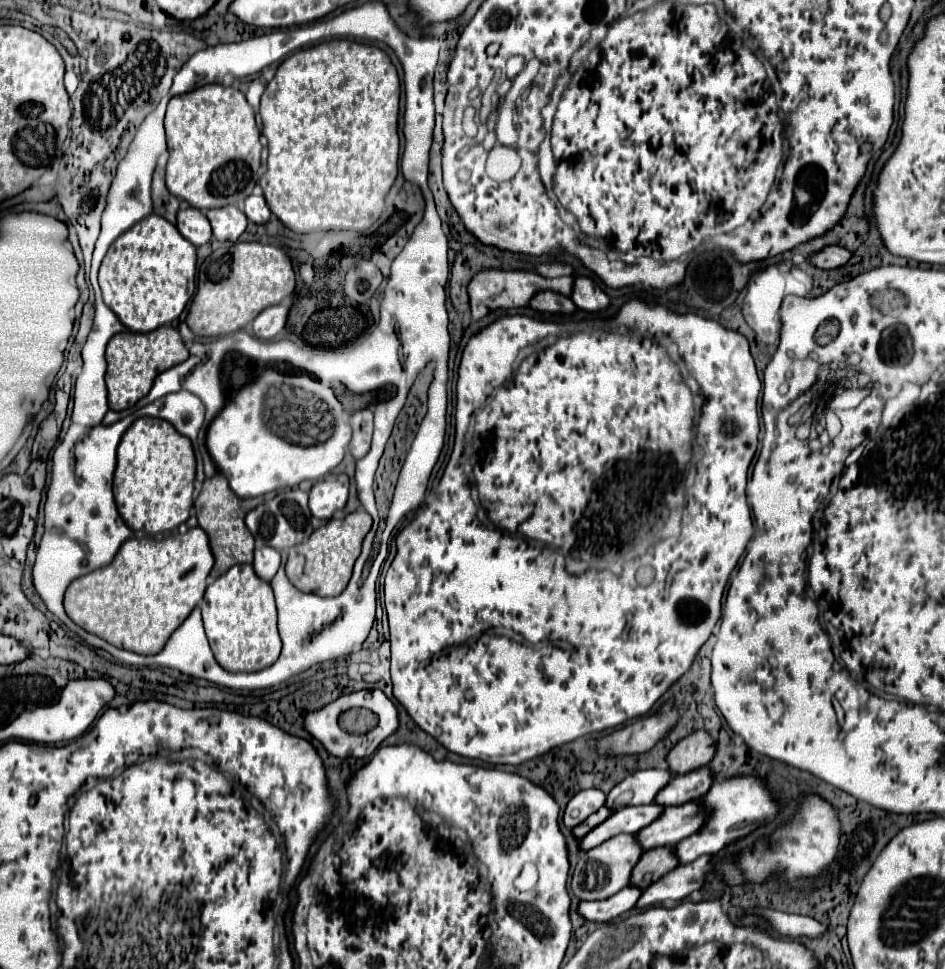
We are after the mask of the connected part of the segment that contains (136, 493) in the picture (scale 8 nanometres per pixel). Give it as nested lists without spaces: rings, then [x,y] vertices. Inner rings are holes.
[[[139,417],[125,431],[117,447],[113,495],[117,509],[133,531],[161,533],[187,521],[193,505],[195,453],[191,441],[163,419]]]

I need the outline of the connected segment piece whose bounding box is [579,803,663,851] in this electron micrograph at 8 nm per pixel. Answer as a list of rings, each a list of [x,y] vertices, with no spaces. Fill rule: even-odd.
[[[653,803],[643,805],[643,807],[619,809],[609,819],[605,819],[601,825],[591,829],[583,839],[579,839],[579,851],[589,851],[589,849],[601,845],[603,841],[607,841],[609,837],[615,837],[619,833],[633,835],[639,829],[643,829],[645,825],[649,825],[651,821],[655,821],[661,811],[663,811],[663,807],[653,805]]]

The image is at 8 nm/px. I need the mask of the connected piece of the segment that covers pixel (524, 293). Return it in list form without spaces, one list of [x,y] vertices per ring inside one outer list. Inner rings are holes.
[[[481,269],[479,273],[473,275],[473,279],[467,285],[469,291],[469,305],[471,305],[471,315],[473,319],[481,319],[485,317],[489,311],[493,309],[511,309],[511,307],[525,307],[531,299],[531,293],[535,293],[535,289],[555,289],[557,293],[563,295],[571,295],[571,281],[573,277],[555,277],[555,279],[547,279],[535,271],[527,271],[527,269]]]

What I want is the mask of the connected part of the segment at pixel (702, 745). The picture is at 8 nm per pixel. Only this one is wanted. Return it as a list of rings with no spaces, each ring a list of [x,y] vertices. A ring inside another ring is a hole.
[[[695,731],[683,737],[667,755],[667,765],[673,775],[683,775],[705,767],[715,753],[715,743],[705,731]]]

